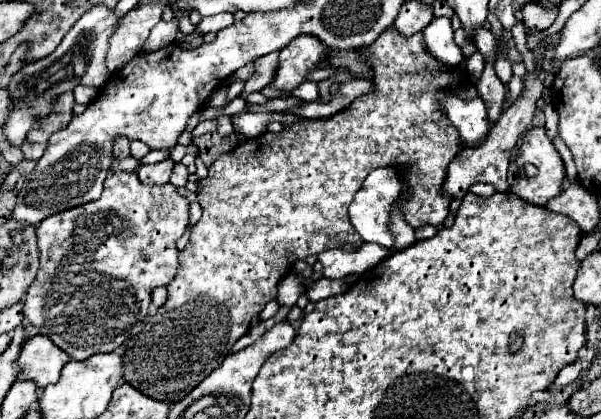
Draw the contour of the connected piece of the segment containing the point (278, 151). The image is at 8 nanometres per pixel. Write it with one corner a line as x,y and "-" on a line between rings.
392,25
388,27
386,31
382,31
382,35
368,47
360,47
358,49
362,61
374,71
374,91
368,93
368,95
362,95
358,99
352,101
352,105
328,119
298,119
298,123
284,123
284,129
280,133
262,133
254,139
246,139
244,143
240,143
236,149
232,149
230,153
224,153
220,155
214,165
210,167
210,175
206,179
198,179
198,189
196,189
196,195
198,195
198,203
202,207
202,217
200,221
192,227
190,231
190,241
186,245
184,251
180,251
180,267
178,267
178,273
176,277
172,279
172,283
168,285
168,301
160,307
160,311
156,315
150,317
150,321
146,323
144,327
144,333
142,337
138,335
138,339
134,337
132,343
126,347
124,351
124,379
136,387
138,391
142,391
144,395
152,397
152,399
158,399
158,401
164,401
164,403
176,403
180,399
184,399
200,381
204,381
204,377
208,377
216,367
222,365
222,361
228,357
228,353
232,351
232,345
242,337
246,335
246,331
250,329
250,323
256,315
262,313
262,309
266,307
268,301
274,301
276,295
278,295
278,285
280,281
294,269
294,263
298,259
308,259
310,255
318,255
320,251
326,251
326,249
334,249
334,247
342,247
346,243
354,245
356,249
362,247
362,237
356,235
350,219
348,219
348,205
350,201
354,199
356,191
362,187
364,179
368,177
370,171
374,171
376,167
392,167
398,171
400,175
400,181
402,181
402,193
400,193
400,203
402,203
402,215
404,219
414,227
424,227
424,225
440,225
448,213
450,213
450,197
444,197
442,193
442,185
446,181
446,169
448,169
448,163
458,155
460,149
466,147
466,143
462,143
456,127
452,127
452,123
448,123
448,117
438,101
438,93
444,93
448,91
450,95
458,89
458,87
470,87
474,85
474,79
470,77
470,73
462,67
448,67
444,63
438,63
436,59
432,59
432,55
428,53
426,49
426,43
424,43
424,33
416,33
412,37
404,37
398,33
398,29

